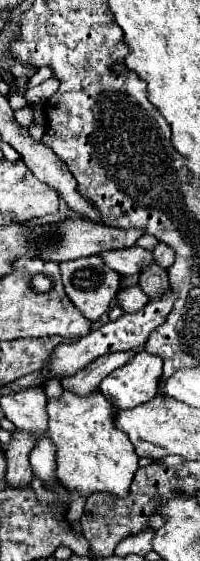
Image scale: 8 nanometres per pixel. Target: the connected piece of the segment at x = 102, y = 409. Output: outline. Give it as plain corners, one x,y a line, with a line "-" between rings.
64,391
60,399
48,401
48,437
56,447
56,479
68,491
90,497
92,493
108,493
126,497
132,477
138,469
138,455
128,437
114,427
116,407
102,393
80,397

